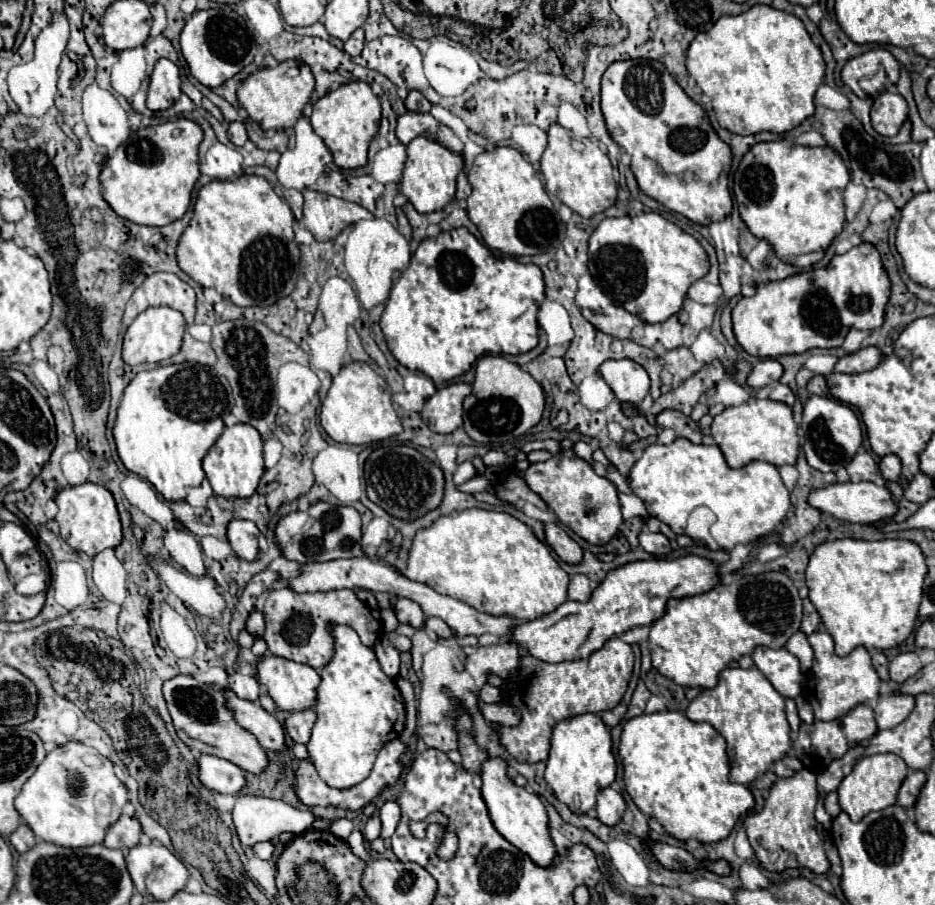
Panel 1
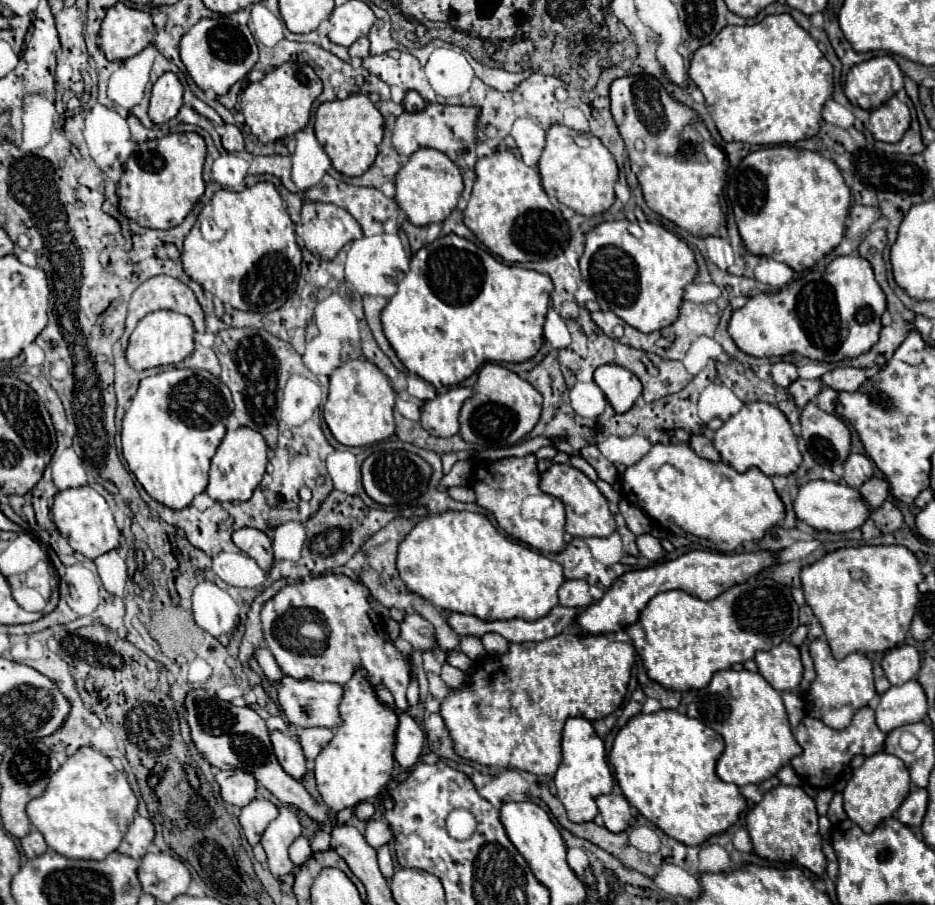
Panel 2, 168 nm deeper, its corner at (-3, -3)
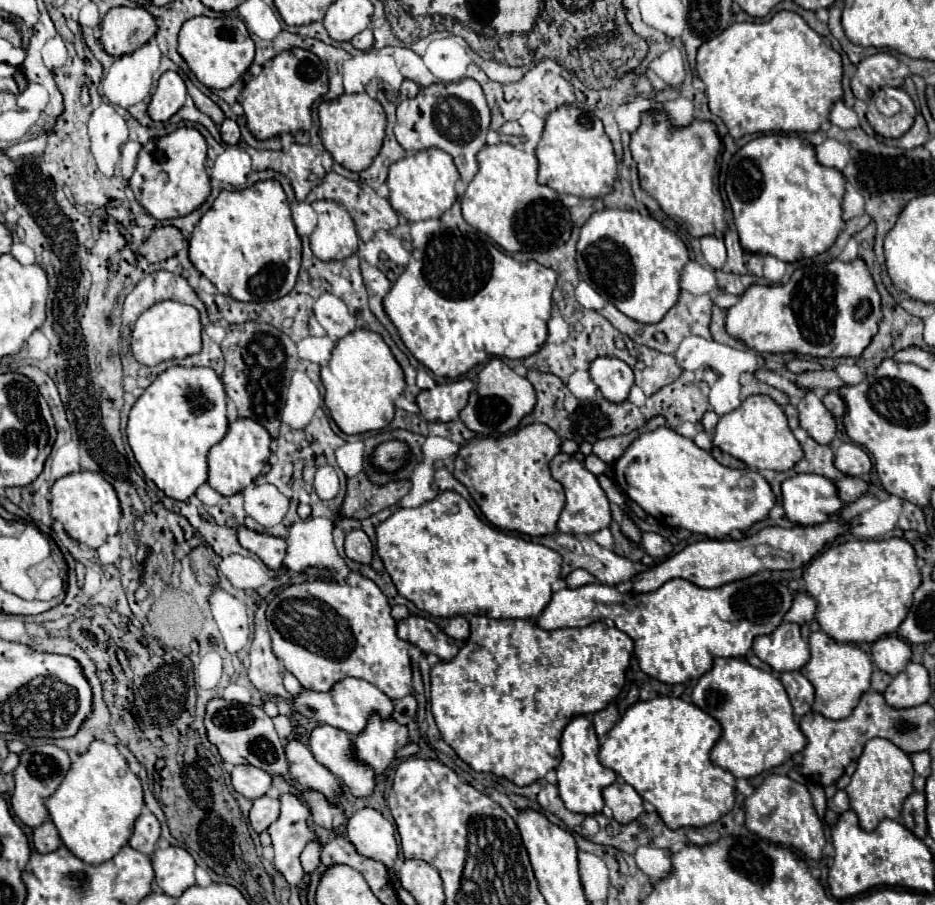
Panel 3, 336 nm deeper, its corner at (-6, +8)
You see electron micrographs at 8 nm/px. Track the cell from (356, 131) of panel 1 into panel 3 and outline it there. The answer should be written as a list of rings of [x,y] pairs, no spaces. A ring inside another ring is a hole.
[[[343,94],[335,100],[321,102],[317,108],[321,128],[319,136],[325,150],[333,156],[337,164],[351,172],[361,172],[371,166],[373,158],[379,154],[385,138],[385,110],[369,94]]]

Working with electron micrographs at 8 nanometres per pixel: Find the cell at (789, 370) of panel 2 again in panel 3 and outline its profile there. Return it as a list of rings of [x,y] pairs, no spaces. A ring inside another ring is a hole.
[[[791,360],[787,364],[787,370],[791,370],[793,374],[801,374],[801,372],[807,372],[807,370],[821,370],[821,364],[815,362],[815,360]]]

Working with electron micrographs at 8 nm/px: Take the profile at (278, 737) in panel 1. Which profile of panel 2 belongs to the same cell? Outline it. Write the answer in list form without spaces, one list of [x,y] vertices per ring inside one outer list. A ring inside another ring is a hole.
[[[272,731],[270,741],[274,745],[274,753],[276,753],[278,763],[282,765],[282,769],[288,775],[292,775],[294,779],[304,777],[304,773],[306,773],[306,757],[302,753],[300,743],[294,741],[292,737],[288,737],[282,731]]]

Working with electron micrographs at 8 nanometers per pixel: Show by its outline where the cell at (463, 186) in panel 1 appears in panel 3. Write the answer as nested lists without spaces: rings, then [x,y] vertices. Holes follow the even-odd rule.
[[[463,78],[451,84],[431,84],[419,90],[415,98],[405,98],[397,106],[395,138],[407,152],[421,152],[439,148],[453,156],[459,176],[465,184],[477,174],[477,152],[485,146],[485,134],[489,130],[489,106],[483,90],[473,78]]]

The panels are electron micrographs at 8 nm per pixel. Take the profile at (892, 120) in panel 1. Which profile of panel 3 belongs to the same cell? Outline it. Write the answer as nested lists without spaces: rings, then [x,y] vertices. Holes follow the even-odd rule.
[[[883,86],[883,92],[889,96],[889,98],[895,98],[899,104],[901,104],[901,110],[895,114],[895,116],[883,116],[881,112],[877,112],[875,104],[869,102],[869,108],[867,108],[867,120],[871,124],[871,128],[885,136],[885,138],[901,138],[913,124],[913,118],[915,118],[915,104],[913,100],[909,98],[909,94],[903,90],[903,88],[889,88],[889,86]]]

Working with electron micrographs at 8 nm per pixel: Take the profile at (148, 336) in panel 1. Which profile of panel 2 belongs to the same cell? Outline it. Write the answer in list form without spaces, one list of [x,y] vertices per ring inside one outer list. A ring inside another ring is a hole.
[[[154,311],[154,313],[148,313],[132,331],[130,343],[126,349],[126,361],[132,369],[144,371],[150,367],[178,363],[184,357],[188,357],[192,351],[194,351],[192,319],[176,311]]]

